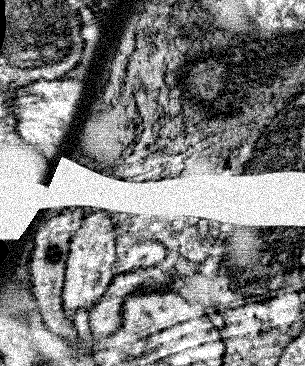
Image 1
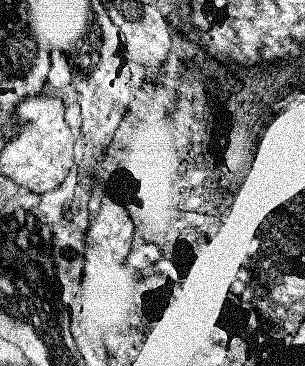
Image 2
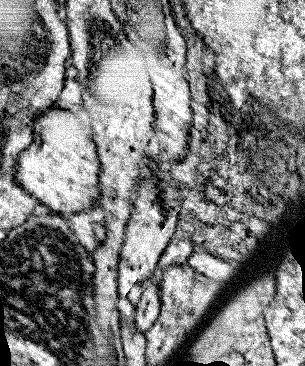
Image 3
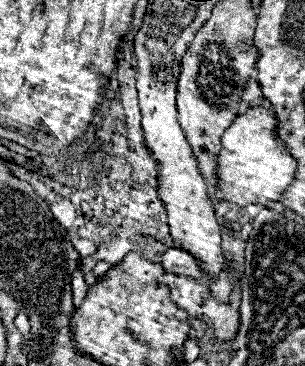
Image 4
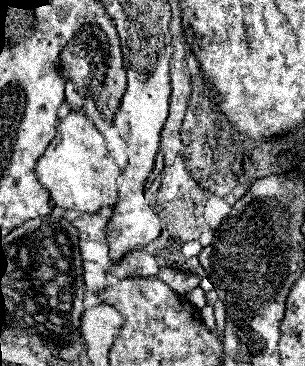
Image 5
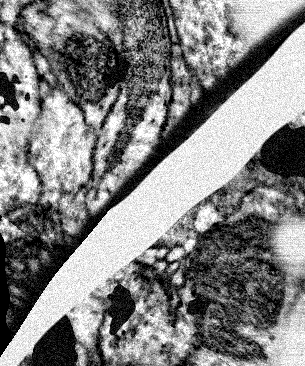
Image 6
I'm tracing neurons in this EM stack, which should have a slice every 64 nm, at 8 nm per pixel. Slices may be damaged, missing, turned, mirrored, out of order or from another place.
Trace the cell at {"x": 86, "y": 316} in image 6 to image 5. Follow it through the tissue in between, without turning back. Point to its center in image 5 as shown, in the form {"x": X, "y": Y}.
{"x": 100, "y": 325}

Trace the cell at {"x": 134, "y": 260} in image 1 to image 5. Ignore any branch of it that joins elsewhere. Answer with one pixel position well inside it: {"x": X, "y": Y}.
{"x": 139, "y": 264}

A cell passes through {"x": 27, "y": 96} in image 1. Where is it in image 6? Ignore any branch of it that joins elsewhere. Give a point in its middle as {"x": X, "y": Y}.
{"x": 60, "y": 145}

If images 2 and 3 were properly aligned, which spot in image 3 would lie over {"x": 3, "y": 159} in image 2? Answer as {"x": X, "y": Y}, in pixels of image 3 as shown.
{"x": 11, "y": 168}

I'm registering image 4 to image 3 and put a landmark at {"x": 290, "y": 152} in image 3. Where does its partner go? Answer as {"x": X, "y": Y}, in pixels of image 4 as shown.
{"x": 33, "y": 133}

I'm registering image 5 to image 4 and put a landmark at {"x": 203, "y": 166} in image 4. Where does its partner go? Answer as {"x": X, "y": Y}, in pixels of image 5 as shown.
{"x": 124, "y": 169}

